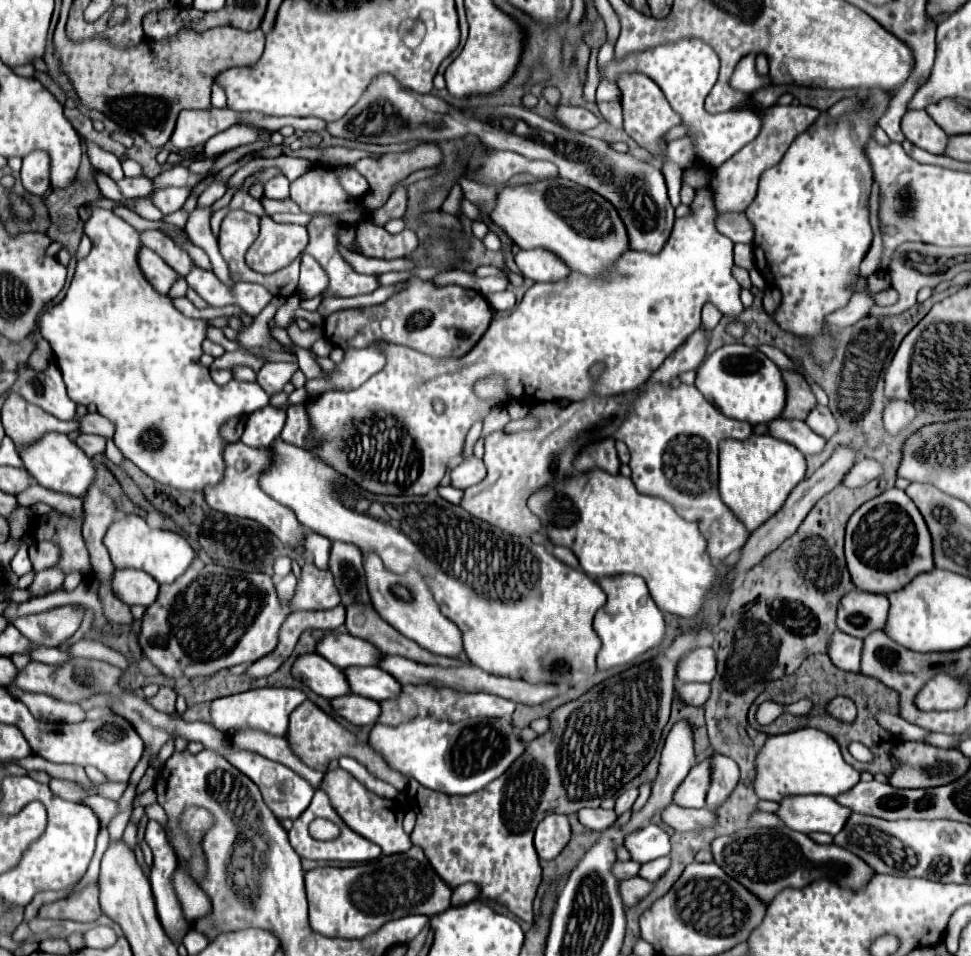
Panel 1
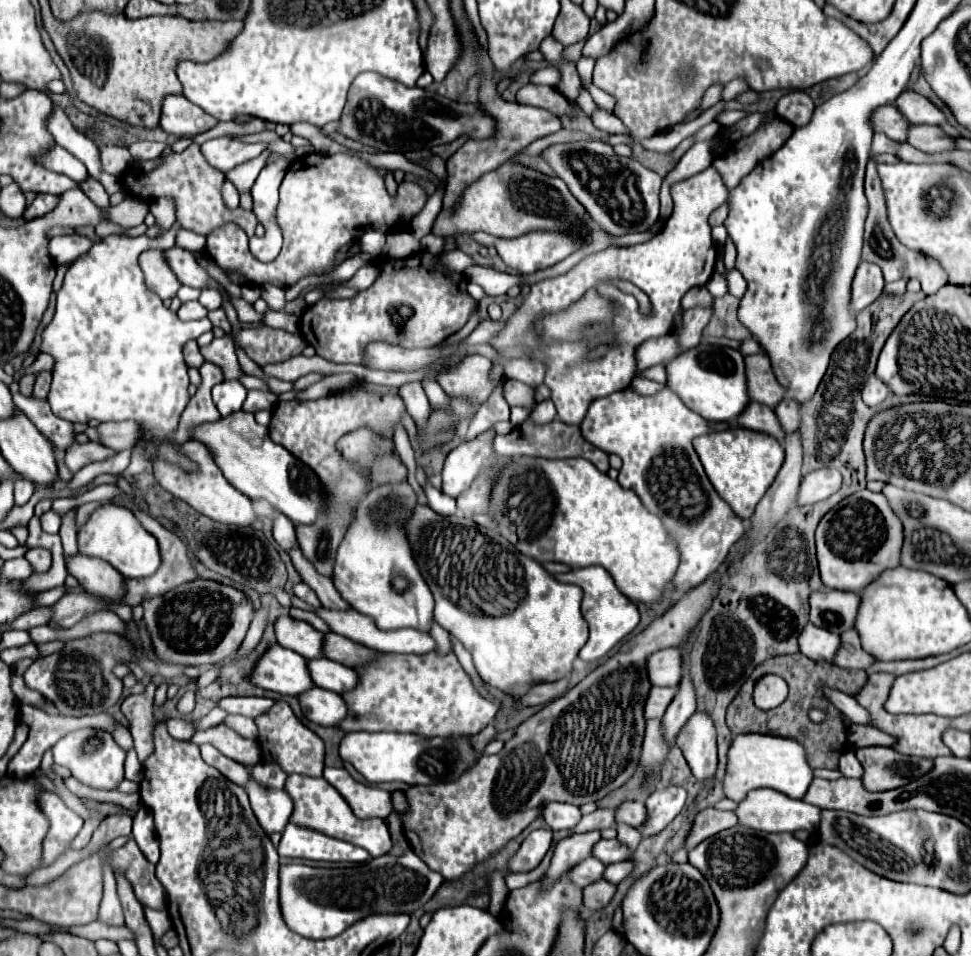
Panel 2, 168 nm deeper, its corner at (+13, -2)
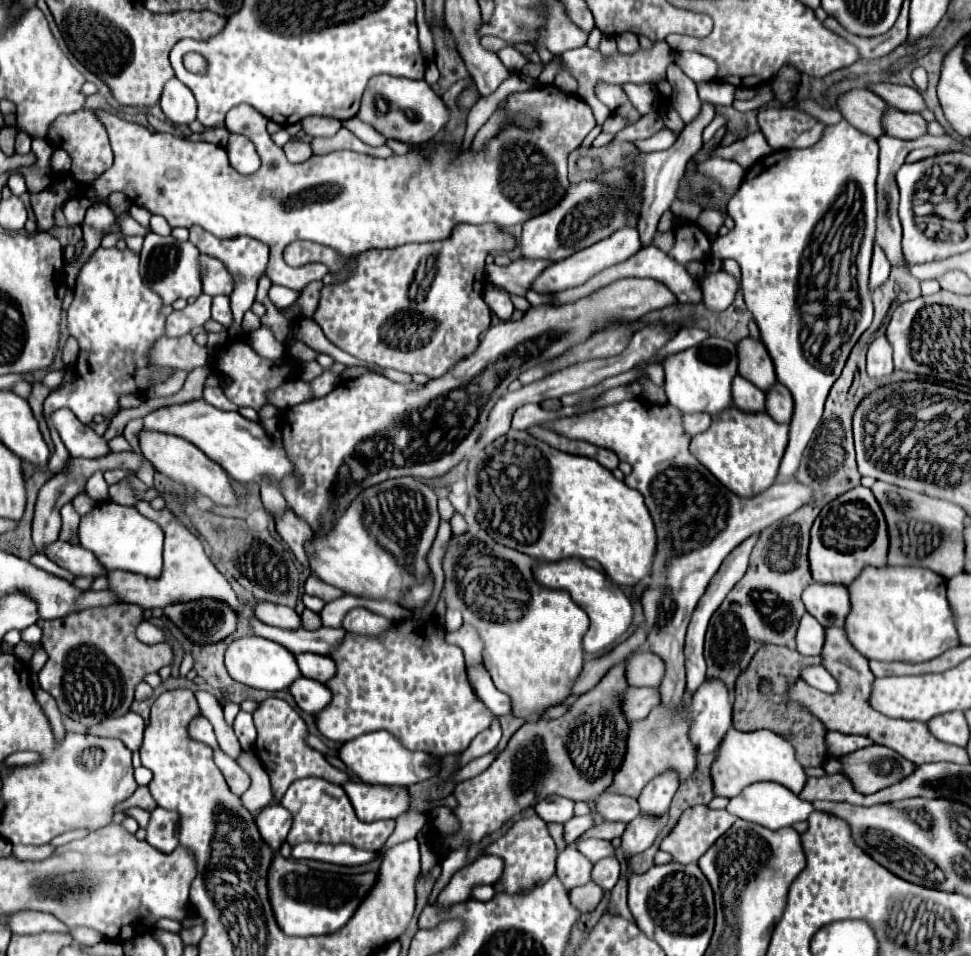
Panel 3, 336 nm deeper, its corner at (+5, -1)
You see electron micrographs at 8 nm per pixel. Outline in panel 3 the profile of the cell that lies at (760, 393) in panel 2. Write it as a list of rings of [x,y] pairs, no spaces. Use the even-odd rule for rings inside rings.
[[[749,336],[739,340],[737,358],[739,358],[739,376],[753,382],[763,392],[775,384],[777,380],[775,366],[761,340],[753,340]]]

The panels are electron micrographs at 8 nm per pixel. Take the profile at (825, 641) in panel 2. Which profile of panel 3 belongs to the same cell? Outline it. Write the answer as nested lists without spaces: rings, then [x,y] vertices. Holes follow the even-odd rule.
[[[805,614],[799,622],[795,642],[797,642],[797,652],[799,654],[819,656],[821,646],[823,646],[823,626],[811,614]]]

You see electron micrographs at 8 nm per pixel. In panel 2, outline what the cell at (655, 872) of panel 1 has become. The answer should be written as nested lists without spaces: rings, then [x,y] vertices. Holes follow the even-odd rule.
[[[623,861],[623,863],[609,865],[609,867],[607,867],[607,875],[605,875],[605,879],[617,885],[617,883],[621,883],[625,877],[629,877],[633,869],[635,869],[635,863],[631,863],[631,861]]]

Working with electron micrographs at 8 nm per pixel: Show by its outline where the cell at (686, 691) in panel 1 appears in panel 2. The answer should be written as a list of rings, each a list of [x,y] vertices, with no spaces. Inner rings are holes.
[[[653,687],[647,699],[647,707],[645,707],[647,719],[661,717],[665,709],[669,707],[669,703],[673,701],[673,697],[675,697],[675,687]]]

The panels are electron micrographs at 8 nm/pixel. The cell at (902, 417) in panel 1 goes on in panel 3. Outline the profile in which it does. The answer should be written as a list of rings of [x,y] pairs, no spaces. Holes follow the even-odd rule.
[[[887,336],[875,338],[875,340],[869,344],[869,350],[867,350],[867,362],[869,362],[867,372],[869,372],[873,378],[879,378],[879,376],[883,376],[883,374],[889,374],[889,372],[893,370],[891,354],[893,354],[893,348],[891,348]]]

